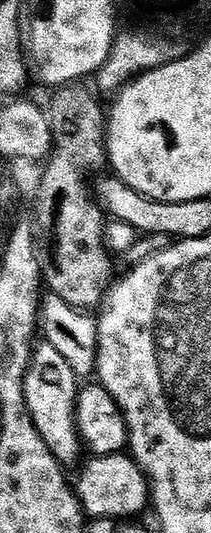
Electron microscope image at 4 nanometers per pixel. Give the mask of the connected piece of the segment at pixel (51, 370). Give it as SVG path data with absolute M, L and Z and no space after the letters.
M39 343L33 349L30 368L27 369L23 382L26 410L30 414L30 421L34 423L34 429L40 438L44 438L51 454L63 466L76 463L84 453L76 419L79 391L80 377L74 373L72 366L68 366L68 362L64 362L64 358L56 351L56 346Z

